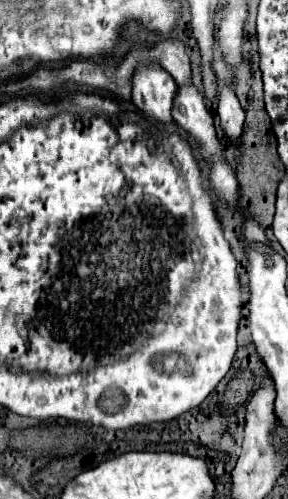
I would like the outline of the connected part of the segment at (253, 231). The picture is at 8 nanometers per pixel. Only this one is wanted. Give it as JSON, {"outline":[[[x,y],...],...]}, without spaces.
{"outline":[[[247,220],[247,222],[243,224],[243,228],[245,228],[245,234],[247,234],[251,240],[261,240],[261,242],[269,244],[269,240],[265,238],[265,232],[263,232],[263,228],[261,228],[259,224],[255,224],[253,220]]]}

